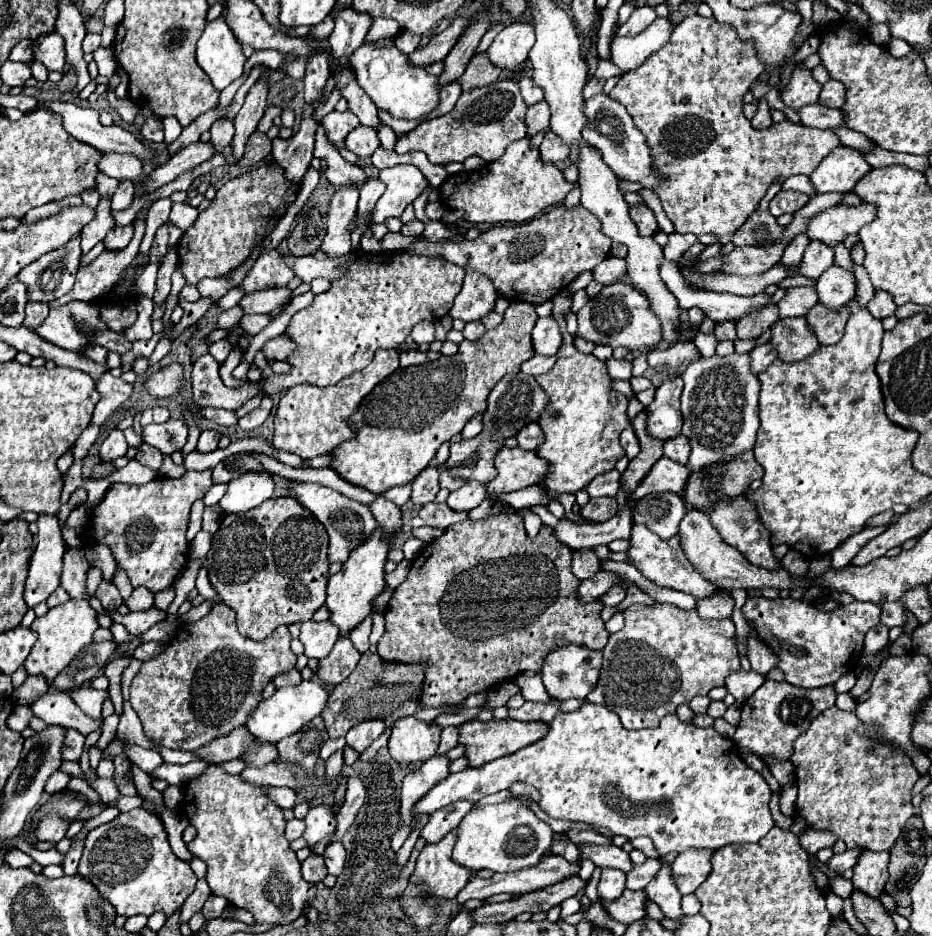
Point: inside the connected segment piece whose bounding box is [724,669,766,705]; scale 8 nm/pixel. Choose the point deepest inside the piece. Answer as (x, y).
(741, 684)

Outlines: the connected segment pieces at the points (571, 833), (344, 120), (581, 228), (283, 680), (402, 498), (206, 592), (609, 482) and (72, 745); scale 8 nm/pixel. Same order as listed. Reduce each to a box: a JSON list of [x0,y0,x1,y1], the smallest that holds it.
[[566,830,612,844],[322,111,360,145],[402,205,612,305],[272,669,302,687],[382,482,412,507],[196,567,216,603],[586,469,620,497],[64,729,84,761]]

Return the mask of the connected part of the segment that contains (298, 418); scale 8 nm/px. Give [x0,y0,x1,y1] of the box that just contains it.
[274,349,398,459]

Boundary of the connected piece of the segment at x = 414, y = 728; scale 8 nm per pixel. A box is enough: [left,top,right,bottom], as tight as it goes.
[388,717,442,763]

